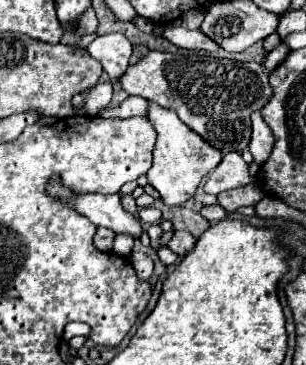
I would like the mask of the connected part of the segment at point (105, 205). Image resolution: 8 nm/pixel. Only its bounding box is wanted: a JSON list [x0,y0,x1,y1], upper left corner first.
[48,177,144,239]

